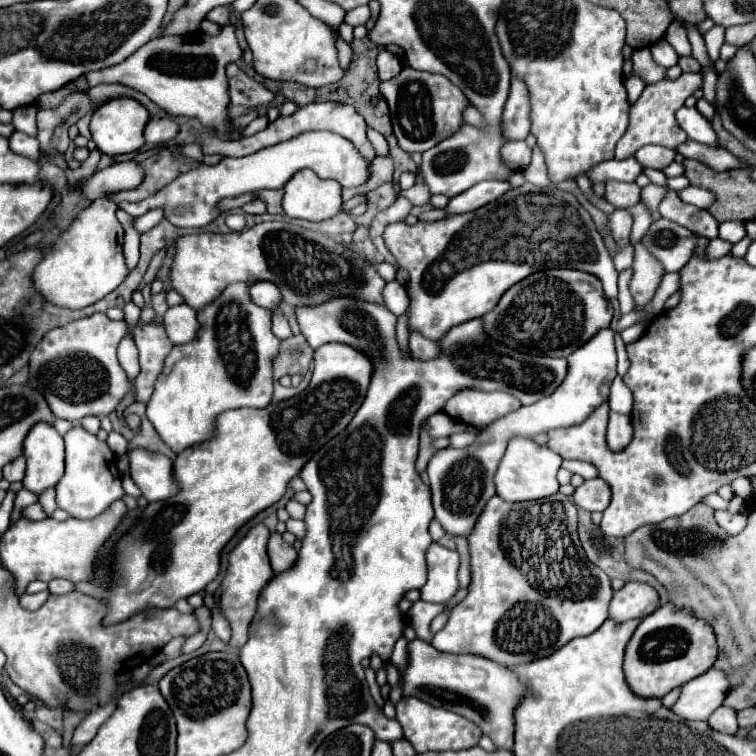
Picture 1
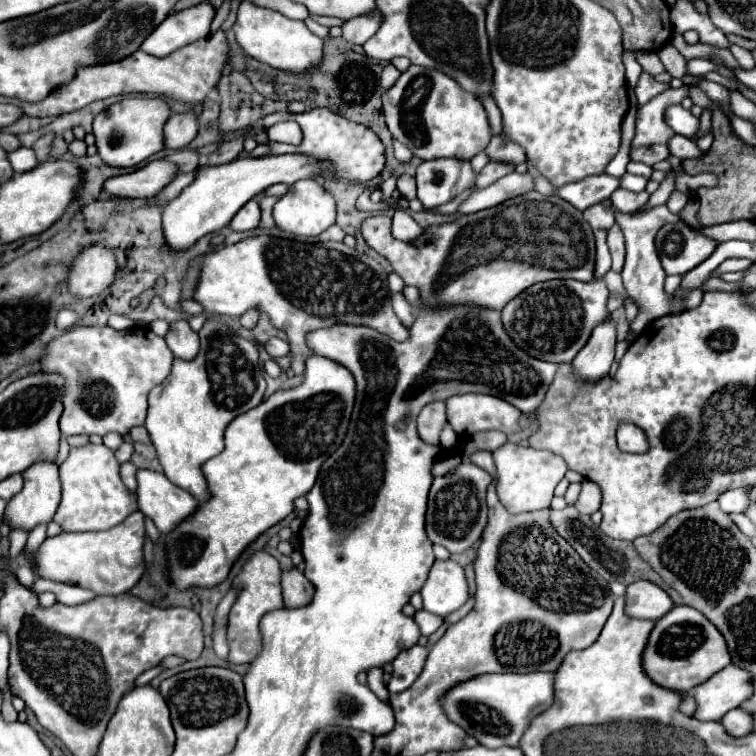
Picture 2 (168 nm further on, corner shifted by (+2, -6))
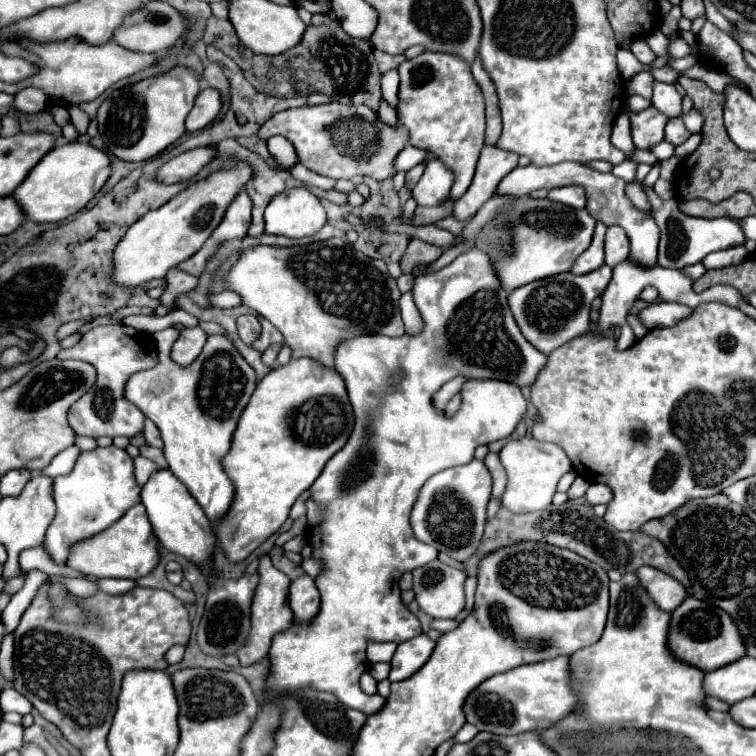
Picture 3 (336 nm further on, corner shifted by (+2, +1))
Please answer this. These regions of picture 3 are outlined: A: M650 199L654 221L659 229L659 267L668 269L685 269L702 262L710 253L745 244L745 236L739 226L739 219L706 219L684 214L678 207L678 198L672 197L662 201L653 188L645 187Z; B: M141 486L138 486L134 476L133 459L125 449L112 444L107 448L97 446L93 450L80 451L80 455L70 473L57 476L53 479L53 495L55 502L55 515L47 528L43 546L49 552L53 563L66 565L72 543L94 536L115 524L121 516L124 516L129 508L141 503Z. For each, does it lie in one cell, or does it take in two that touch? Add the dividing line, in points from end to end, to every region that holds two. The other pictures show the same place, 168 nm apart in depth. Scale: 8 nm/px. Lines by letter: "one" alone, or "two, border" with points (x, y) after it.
A: one
B: one

